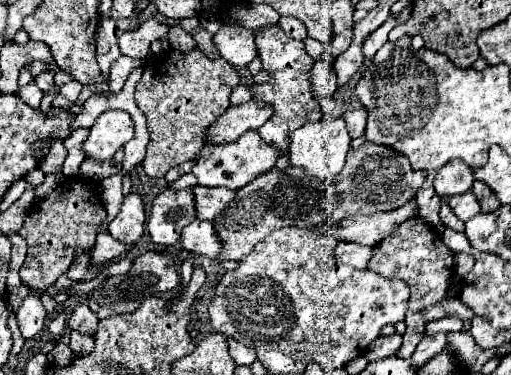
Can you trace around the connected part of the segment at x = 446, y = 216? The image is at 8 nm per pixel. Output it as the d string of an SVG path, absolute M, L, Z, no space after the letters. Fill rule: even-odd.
M443 201L443 205L441 205L439 219L441 219L441 223L443 223L445 227L449 227L449 229L455 229L455 231L463 231L463 229L465 229L465 223L455 217L455 213L453 213L451 207L447 205L447 201Z

